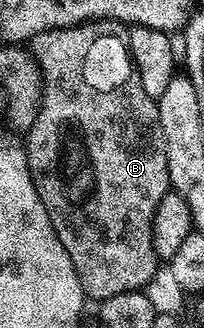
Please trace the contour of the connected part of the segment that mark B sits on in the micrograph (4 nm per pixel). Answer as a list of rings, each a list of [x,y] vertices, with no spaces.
[[[89,23],[78,24],[74,28],[48,30],[34,37],[32,51],[41,66],[44,83],[42,105],[24,136],[28,166],[34,173],[34,185],[40,194],[40,202],[44,202],[44,208],[48,210],[48,218],[56,230],[56,238],[60,238],[60,246],[68,250],[68,258],[72,258],[72,266],[76,266],[76,278],[80,278],[80,286],[85,290],[87,297],[96,302],[103,302],[125,292],[145,289],[145,284],[157,274],[160,261],[152,242],[152,226],[156,208],[160,206],[160,198],[164,198],[164,194],[171,191],[168,155],[165,154],[164,134],[161,133],[158,117],[158,101],[144,94],[142,84],[126,84],[126,76],[135,72],[134,61],[130,56],[114,56],[114,52],[110,52],[110,44],[114,44],[114,40],[106,40],[106,36],[110,36],[110,28],[98,28],[98,32],[94,32],[94,27]]]

